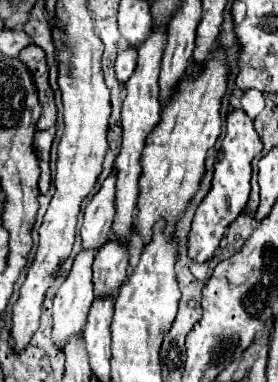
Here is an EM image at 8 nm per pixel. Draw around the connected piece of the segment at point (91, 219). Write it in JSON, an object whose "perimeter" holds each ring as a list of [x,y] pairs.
{"perimeter":[[[111,174],[103,182],[101,190],[91,198],[91,202],[85,208],[83,224],[79,230],[83,248],[91,248],[99,252],[99,244],[103,244],[107,236],[113,236],[111,232],[111,220],[115,214],[113,198],[115,198],[115,174]]]}

